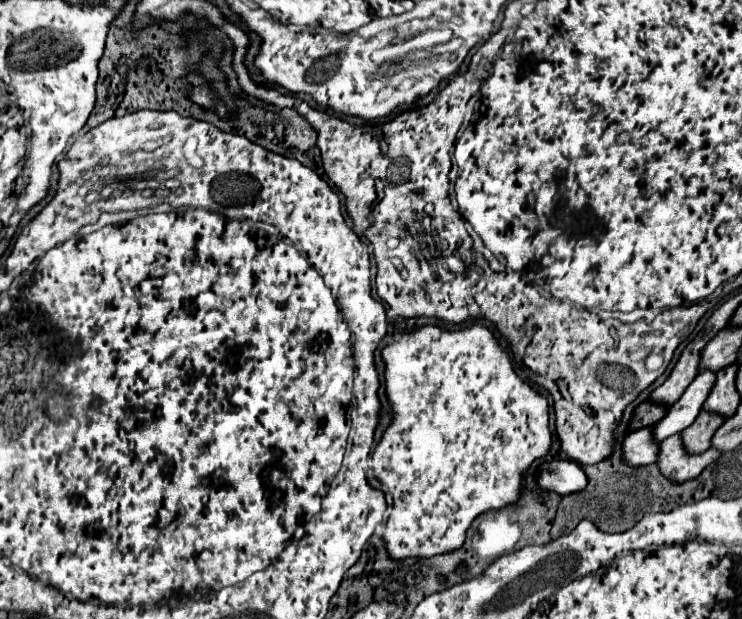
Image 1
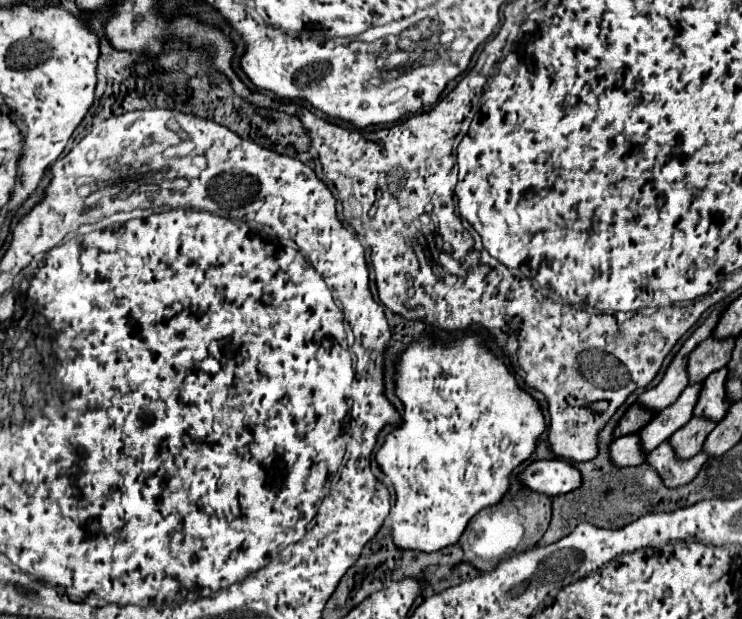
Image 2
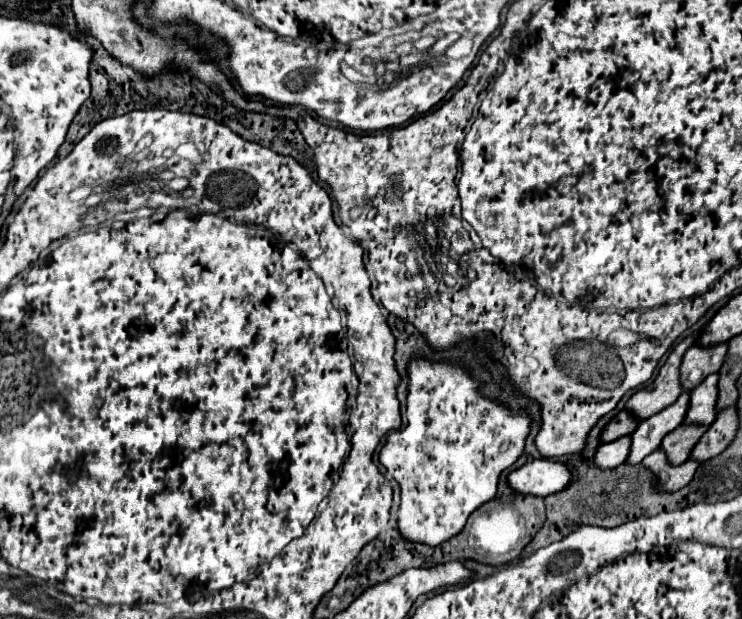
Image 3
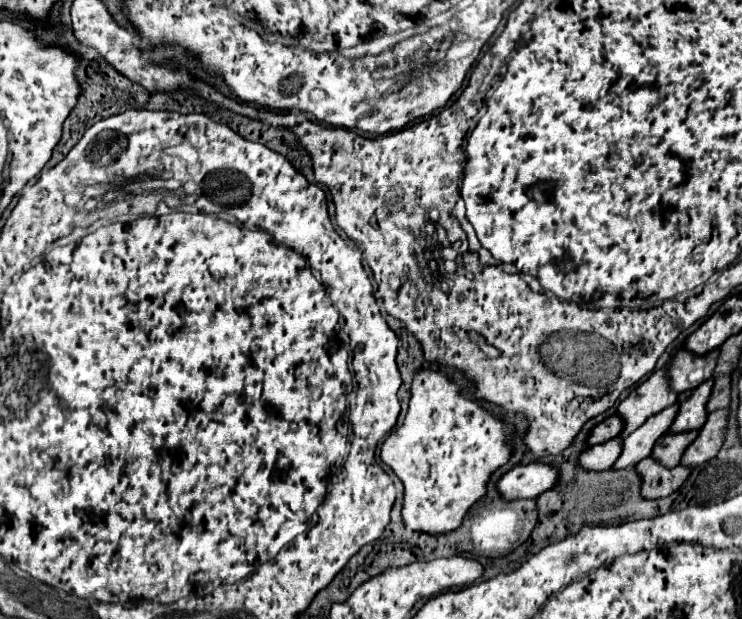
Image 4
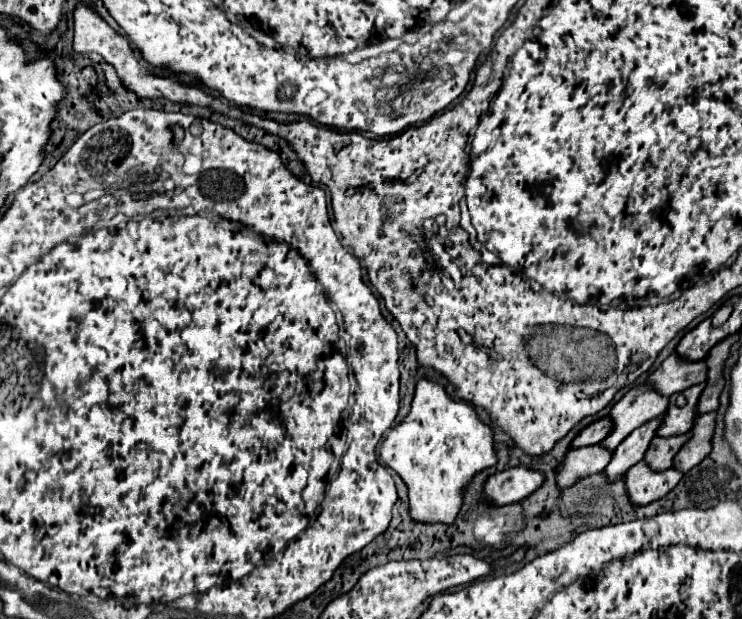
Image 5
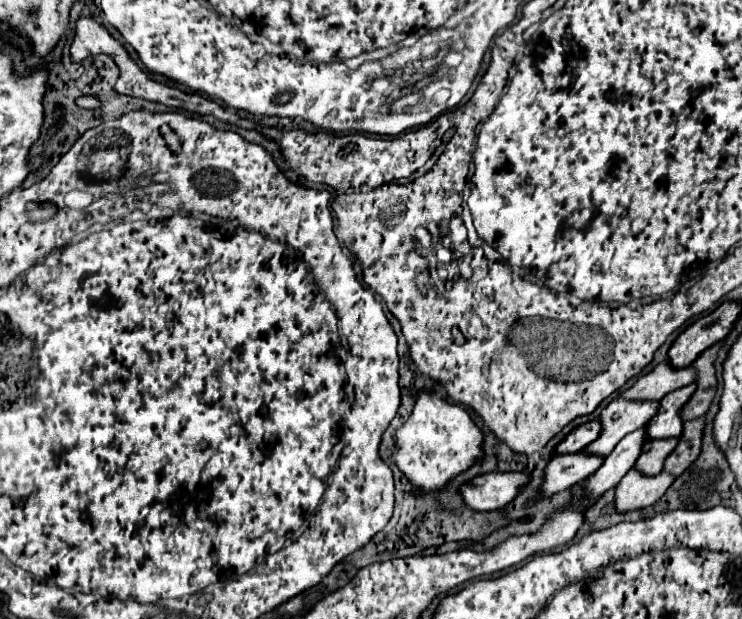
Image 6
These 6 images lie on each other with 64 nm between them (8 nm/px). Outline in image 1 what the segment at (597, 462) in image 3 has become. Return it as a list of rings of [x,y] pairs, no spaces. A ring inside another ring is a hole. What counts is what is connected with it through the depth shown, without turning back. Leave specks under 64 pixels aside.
[[[642,428],[630,432],[622,444],[622,460],[628,466],[644,466],[656,462],[656,448],[658,444],[652,440],[652,428]]]

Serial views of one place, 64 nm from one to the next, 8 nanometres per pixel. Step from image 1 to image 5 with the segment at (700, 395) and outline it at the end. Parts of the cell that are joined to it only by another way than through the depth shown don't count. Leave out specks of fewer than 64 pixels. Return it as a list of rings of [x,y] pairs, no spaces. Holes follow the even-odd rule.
[[[654,418],[650,422],[646,422],[644,426],[636,428],[612,454],[612,460],[610,464],[604,468],[604,476],[608,482],[616,482],[620,480],[628,468],[632,468],[634,464],[638,464],[642,458],[644,458],[644,452],[650,444],[650,440],[654,438],[654,432],[656,428],[660,426],[660,418]]]

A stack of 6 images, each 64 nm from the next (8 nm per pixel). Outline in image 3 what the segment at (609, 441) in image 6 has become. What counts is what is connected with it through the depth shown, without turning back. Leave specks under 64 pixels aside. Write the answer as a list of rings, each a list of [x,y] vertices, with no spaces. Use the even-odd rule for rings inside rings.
[[[698,332],[690,334],[678,346],[674,346],[674,350],[670,352],[666,364],[660,368],[654,382],[636,390],[632,394],[632,398],[626,402],[626,410],[632,412],[632,416],[636,416],[638,422],[654,416],[656,412],[664,410],[674,400],[678,400],[678,396],[682,394],[682,388],[680,388],[680,382],[678,382],[678,366],[680,366],[682,354],[694,344],[696,336],[698,336]]]

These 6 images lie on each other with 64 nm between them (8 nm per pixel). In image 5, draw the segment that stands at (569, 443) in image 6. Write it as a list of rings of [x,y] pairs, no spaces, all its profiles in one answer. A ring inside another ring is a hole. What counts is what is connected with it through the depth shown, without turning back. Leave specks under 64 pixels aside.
[[[600,418],[596,422],[592,422],[590,426],[586,426],[584,430],[580,430],[580,434],[570,442],[570,448],[582,448],[582,446],[594,446],[600,440],[606,438],[606,434],[610,432],[612,422],[610,418]]]

